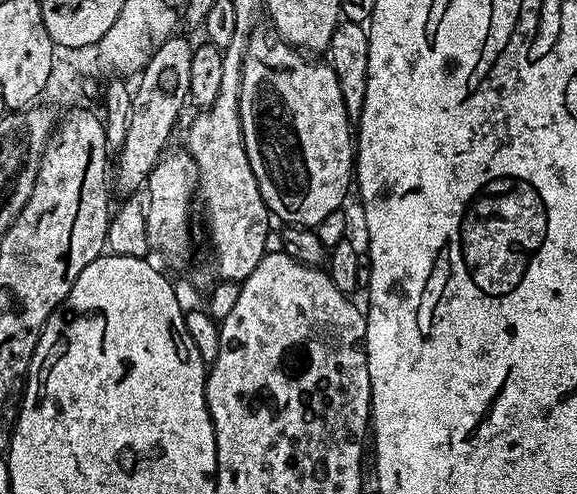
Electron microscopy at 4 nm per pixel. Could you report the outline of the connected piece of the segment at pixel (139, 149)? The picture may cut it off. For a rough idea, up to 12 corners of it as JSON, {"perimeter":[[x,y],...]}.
{"perimeter":[[166,38],[140,72],[117,187],[137,193],[187,107],[194,44]]}

